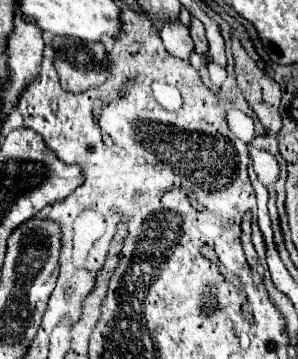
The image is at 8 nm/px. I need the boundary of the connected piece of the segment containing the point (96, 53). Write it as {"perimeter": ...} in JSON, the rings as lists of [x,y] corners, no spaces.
{"perimeter":[[[54,36],[54,66],[60,84],[68,92],[84,92],[106,82],[108,56],[100,42],[84,42],[72,36]]]}

